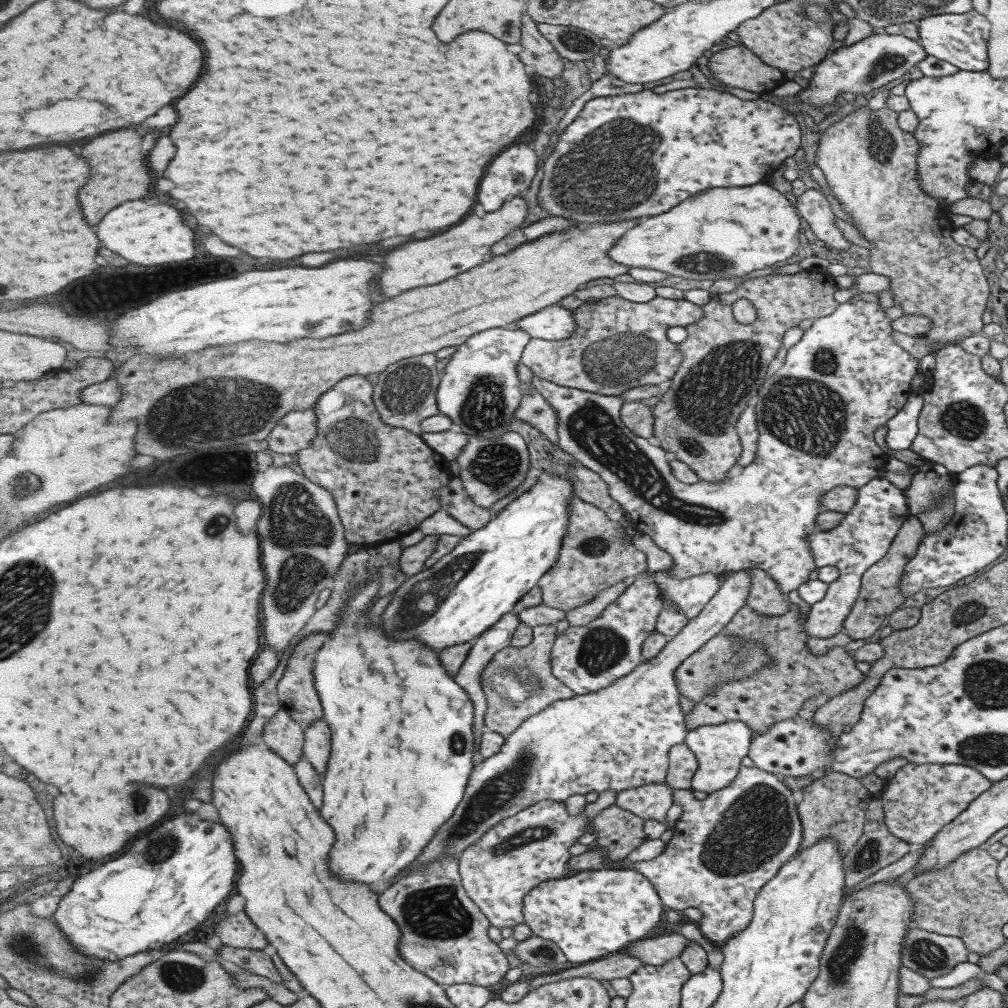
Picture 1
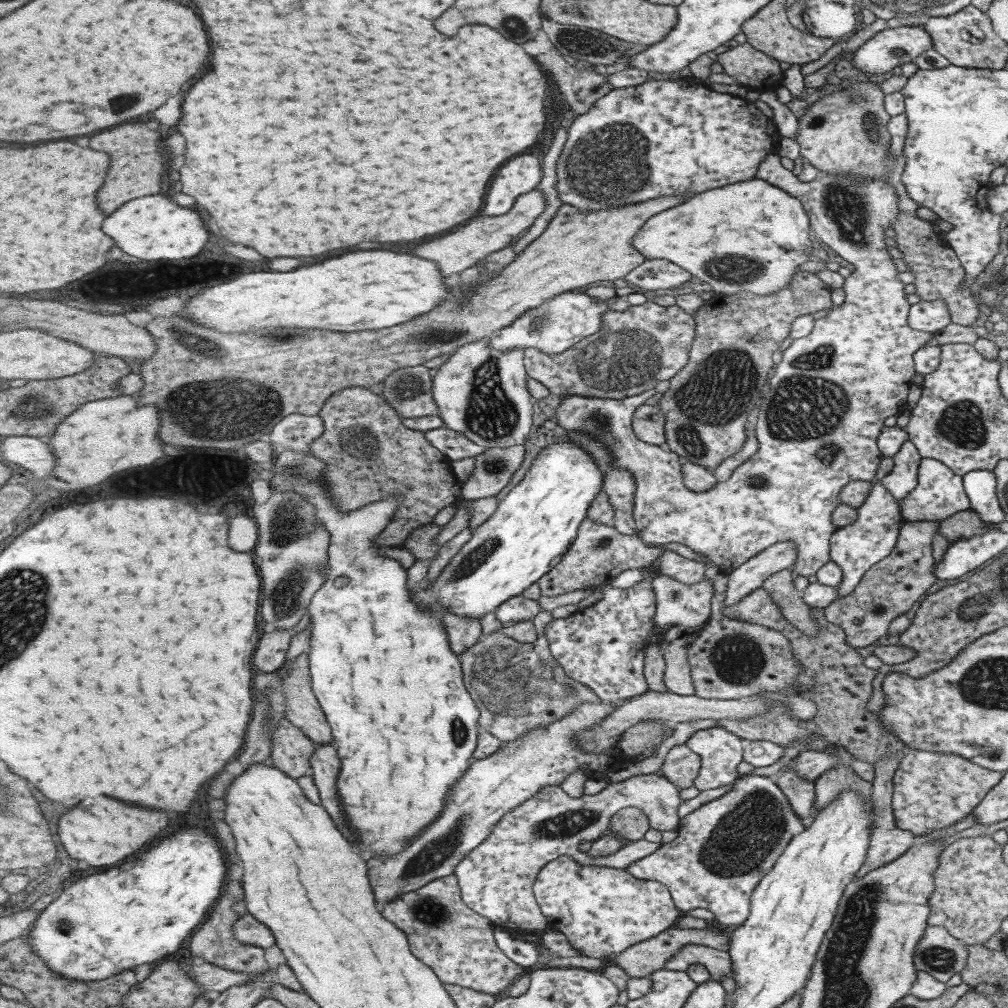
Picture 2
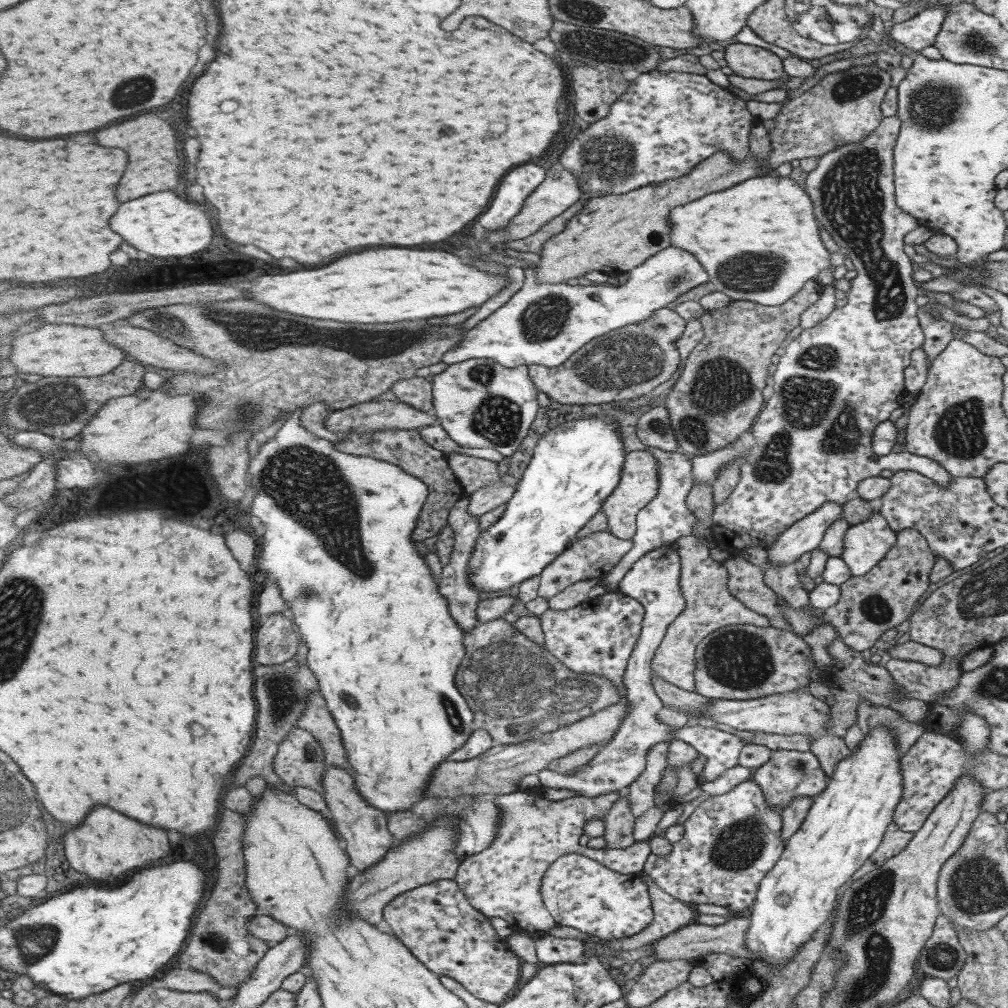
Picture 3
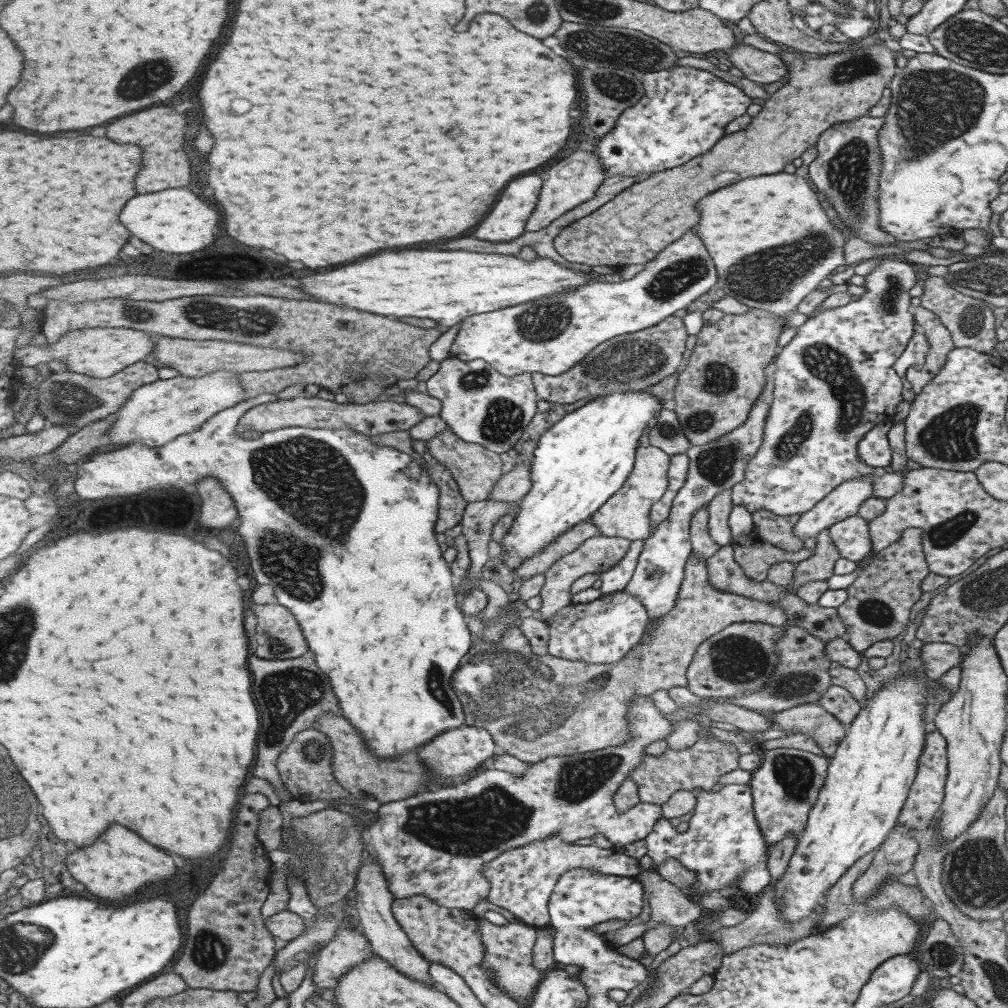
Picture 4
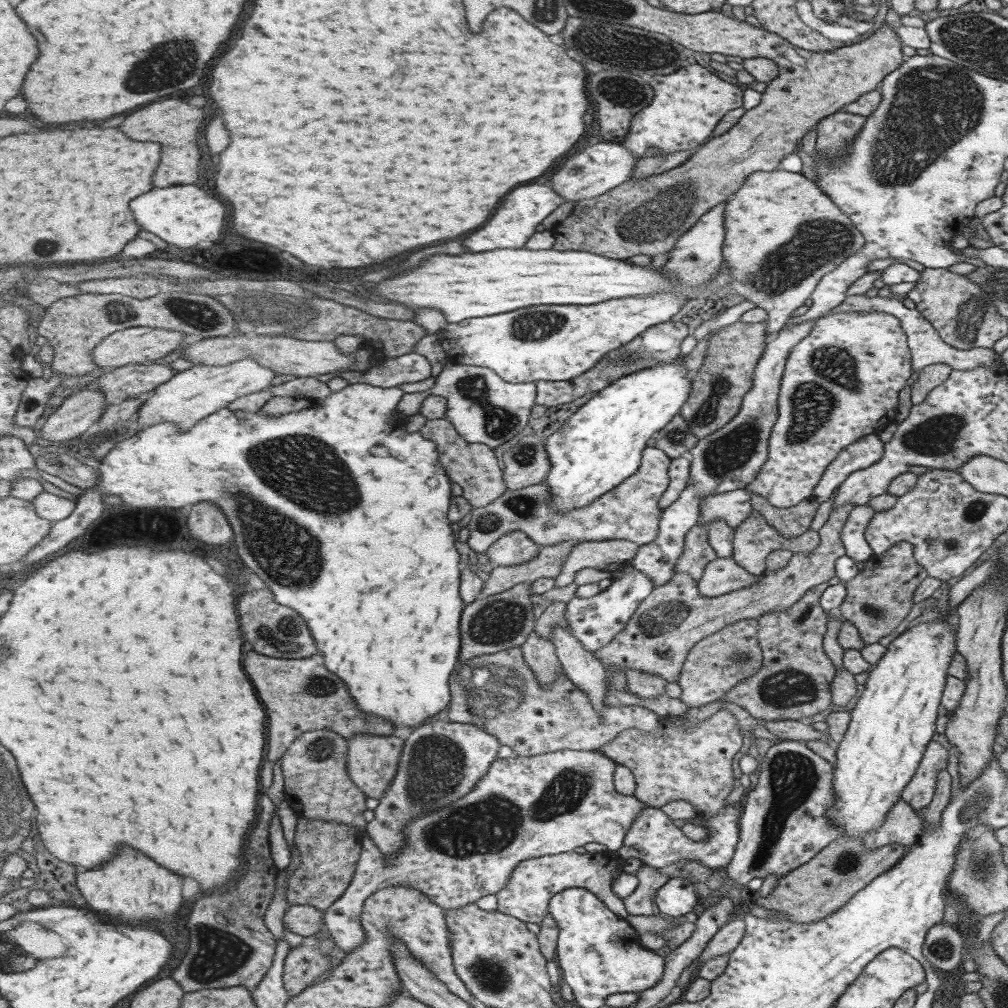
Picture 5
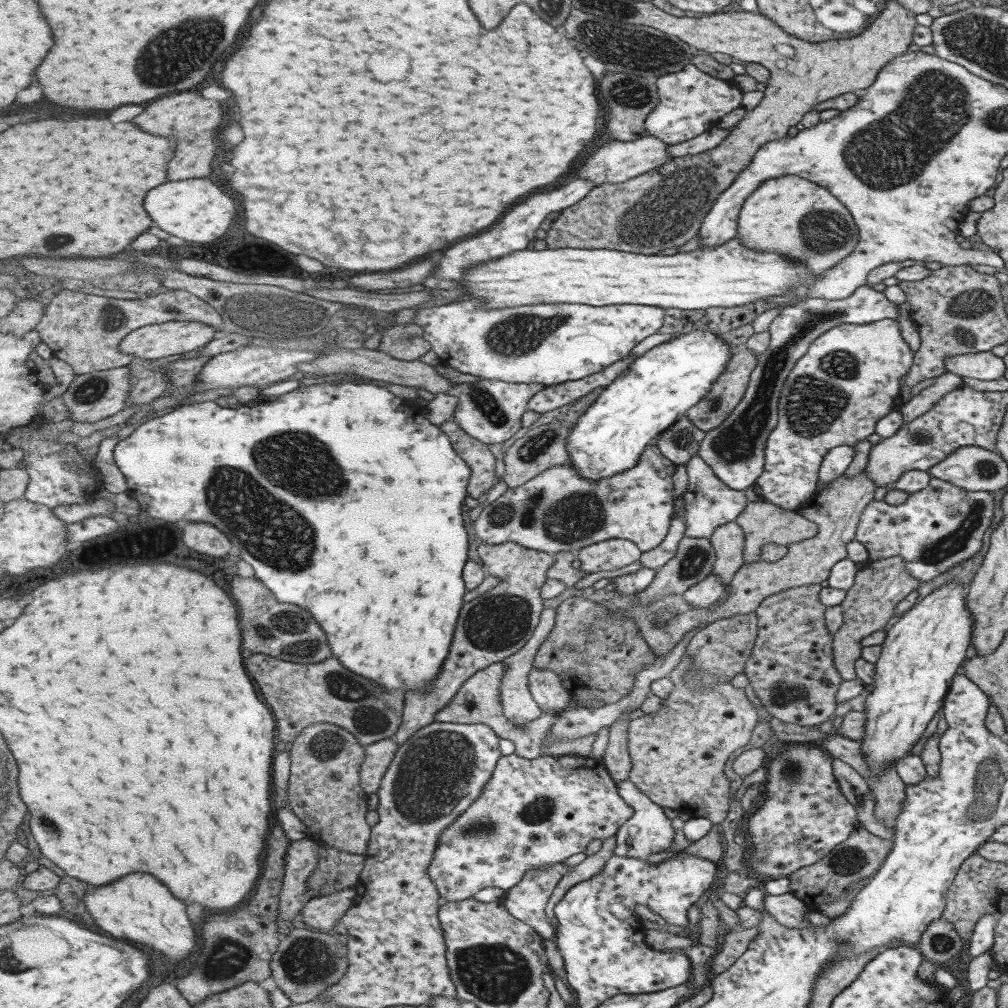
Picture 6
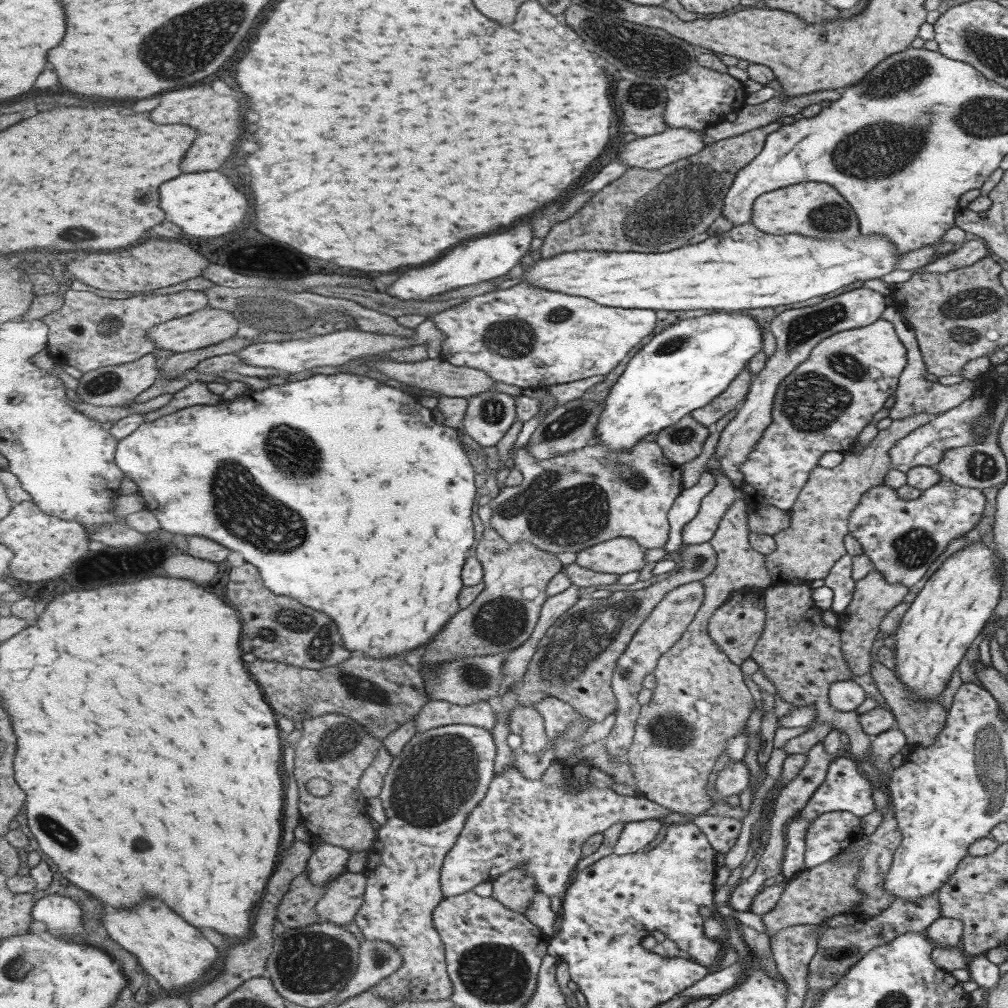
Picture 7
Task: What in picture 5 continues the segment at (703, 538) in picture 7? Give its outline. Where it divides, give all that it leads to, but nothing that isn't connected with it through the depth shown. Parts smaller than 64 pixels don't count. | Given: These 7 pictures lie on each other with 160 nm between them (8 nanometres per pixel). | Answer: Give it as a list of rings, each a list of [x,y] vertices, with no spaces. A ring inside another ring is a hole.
[[[745,490],[711,492],[699,501],[699,516],[696,525],[707,526],[715,520],[723,520],[731,528],[741,525],[751,514],[750,496]]]

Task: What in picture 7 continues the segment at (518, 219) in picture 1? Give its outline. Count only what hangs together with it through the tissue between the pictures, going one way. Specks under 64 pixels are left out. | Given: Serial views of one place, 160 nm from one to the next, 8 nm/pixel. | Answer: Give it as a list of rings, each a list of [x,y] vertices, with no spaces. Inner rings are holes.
[[[670,128],[665,132],[639,137],[625,144],[624,149],[616,154],[631,169],[644,168],[657,170],[678,160],[697,154],[703,147],[704,130],[694,128]]]

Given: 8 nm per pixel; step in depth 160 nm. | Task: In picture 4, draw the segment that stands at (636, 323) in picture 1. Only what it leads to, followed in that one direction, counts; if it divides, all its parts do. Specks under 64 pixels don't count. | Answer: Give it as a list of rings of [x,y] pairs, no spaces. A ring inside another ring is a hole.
[[[670,316],[645,330],[623,335],[596,346],[581,363],[559,376],[534,372],[536,391],[541,399],[560,404],[573,404],[583,398],[593,401],[612,392],[645,390],[677,372],[687,350],[687,330],[683,320]]]

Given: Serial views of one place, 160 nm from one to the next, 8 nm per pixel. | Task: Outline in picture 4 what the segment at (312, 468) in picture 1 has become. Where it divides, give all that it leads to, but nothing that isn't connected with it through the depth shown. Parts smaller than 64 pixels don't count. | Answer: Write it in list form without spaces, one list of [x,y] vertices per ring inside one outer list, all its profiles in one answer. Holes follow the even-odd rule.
[[[412,439],[412,449],[425,461],[427,472],[433,478],[435,485],[441,488],[441,510],[439,510],[439,521],[437,532],[443,533],[463,521],[463,514],[469,504],[462,495],[458,482],[454,480],[451,472],[435,459],[427,448],[427,441]]]

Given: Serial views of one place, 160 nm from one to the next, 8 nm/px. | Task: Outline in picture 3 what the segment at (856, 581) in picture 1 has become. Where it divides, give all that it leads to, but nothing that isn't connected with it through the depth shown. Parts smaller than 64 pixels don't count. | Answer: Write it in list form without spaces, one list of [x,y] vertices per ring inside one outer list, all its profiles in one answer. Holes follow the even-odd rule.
[[[873,510],[871,518],[850,526],[844,532],[840,559],[850,570],[851,576],[863,576],[885,556],[895,544],[896,534],[887,522]]]

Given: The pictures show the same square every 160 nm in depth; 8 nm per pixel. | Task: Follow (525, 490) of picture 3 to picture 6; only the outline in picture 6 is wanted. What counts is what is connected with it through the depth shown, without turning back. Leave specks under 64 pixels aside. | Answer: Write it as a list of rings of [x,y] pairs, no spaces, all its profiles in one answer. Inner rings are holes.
[[[695,330],[691,334],[679,334],[667,343],[661,343],[637,357],[621,376],[604,387],[594,403],[578,417],[567,440],[567,451],[571,457],[569,464],[579,469],[579,473],[591,481],[612,478],[639,465],[651,440],[673,427],[679,419],[687,417],[691,408],[703,399],[706,392],[717,382],[718,376],[725,371],[726,364],[733,355],[725,343],[729,343],[726,336],[721,341],[717,334]]]

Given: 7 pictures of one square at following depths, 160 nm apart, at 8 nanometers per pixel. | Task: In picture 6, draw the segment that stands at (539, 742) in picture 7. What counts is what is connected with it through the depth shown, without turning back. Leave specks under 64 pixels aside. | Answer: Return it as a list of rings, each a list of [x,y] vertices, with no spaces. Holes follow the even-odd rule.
[[[556,608],[544,609],[540,616],[540,623],[535,629],[533,636],[528,640],[528,643],[513,654],[513,656],[507,657],[505,664],[508,666],[508,671],[502,680],[502,699],[504,704],[504,711],[506,712],[507,720],[511,720],[511,724],[515,724],[518,727],[526,727],[527,724],[534,723],[535,720],[539,720],[542,715],[542,708],[539,706],[538,701],[530,691],[530,672],[534,667],[534,660],[538,655],[539,649],[543,646],[544,642],[548,639],[548,636],[552,634],[552,630],[557,626]]]

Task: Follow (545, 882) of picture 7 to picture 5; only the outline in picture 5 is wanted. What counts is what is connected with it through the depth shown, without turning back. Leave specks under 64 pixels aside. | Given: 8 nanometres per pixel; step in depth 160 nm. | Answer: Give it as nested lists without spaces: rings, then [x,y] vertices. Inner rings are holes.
[[[560,750],[557,752],[550,752],[549,754],[539,756],[515,756],[511,758],[502,758],[496,760],[490,771],[474,786],[474,790],[469,795],[462,796],[461,799],[447,805],[446,807],[429,811],[422,814],[418,819],[413,819],[406,826],[406,847],[402,848],[396,854],[394,859],[386,862],[386,856],[381,852],[379,845],[371,838],[371,835],[366,831],[363,834],[364,845],[362,848],[361,858],[356,868],[354,879],[350,885],[344,889],[343,896],[336,900],[324,914],[326,928],[330,935],[330,945],[334,951],[343,951],[344,956],[359,949],[361,945],[365,945],[367,941],[367,934],[363,930],[362,914],[364,911],[365,901],[374,895],[378,890],[387,886],[410,886],[417,888],[421,892],[426,892],[431,897],[435,904],[438,904],[444,910],[453,910],[454,908],[463,908],[468,904],[475,904],[480,898],[489,896],[490,894],[497,894],[505,884],[509,883],[511,875],[514,874],[514,868],[523,861],[539,858],[540,856],[558,855],[561,853],[571,852],[579,846],[585,847],[589,843],[599,843],[607,846],[609,851],[618,851],[623,848],[626,842],[627,833],[631,830],[633,823],[640,816],[640,812],[647,808],[647,805],[639,801],[635,796],[625,796],[615,789],[614,776],[618,767],[618,762],[605,758],[598,753],[592,751],[574,751],[574,750]]]

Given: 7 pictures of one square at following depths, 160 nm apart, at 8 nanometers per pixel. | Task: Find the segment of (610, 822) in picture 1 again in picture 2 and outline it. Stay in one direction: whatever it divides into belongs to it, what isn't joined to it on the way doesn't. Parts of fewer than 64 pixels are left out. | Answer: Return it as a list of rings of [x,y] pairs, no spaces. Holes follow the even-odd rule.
[[[629,807],[613,816],[609,831],[610,834],[622,837],[626,842],[635,842],[645,839],[651,829],[650,818],[642,808]]]

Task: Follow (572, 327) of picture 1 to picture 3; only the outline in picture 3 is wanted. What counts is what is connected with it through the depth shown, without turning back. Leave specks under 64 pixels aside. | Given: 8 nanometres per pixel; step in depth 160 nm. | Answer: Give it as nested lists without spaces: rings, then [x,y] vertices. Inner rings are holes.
[[[670,247],[658,252],[646,263],[630,271],[626,283],[617,286],[538,282],[538,276],[534,273],[534,269],[526,267],[524,268],[523,286],[503,306],[470,329],[464,341],[449,351],[443,361],[452,365],[471,359],[493,359],[507,368],[521,365],[530,367],[532,364],[561,367],[581,347],[585,347],[587,343],[591,343],[597,337],[617,331],[630,324],[642,323],[651,318],[655,312],[667,308],[669,302],[673,302],[681,294],[689,292],[698,284],[707,282],[709,275],[705,270],[698,260],[695,260],[695,256],[685,249],[677,247]]]

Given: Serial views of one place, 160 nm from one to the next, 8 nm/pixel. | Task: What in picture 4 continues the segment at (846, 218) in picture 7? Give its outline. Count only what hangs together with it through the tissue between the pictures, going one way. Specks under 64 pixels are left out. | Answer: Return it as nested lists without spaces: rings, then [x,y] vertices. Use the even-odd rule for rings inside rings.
[[[781,170],[738,180],[704,197],[697,204],[697,209],[701,212],[701,218],[693,229],[701,236],[710,256],[715,256],[712,259],[715,267],[719,268],[716,285],[723,294],[750,309],[761,309],[783,317],[785,325],[795,330],[808,319],[797,311],[799,301],[814,290],[823,278],[829,277],[834,268],[845,264],[843,245],[849,238],[848,231],[833,220],[829,223],[815,192],[805,179],[794,173]]]

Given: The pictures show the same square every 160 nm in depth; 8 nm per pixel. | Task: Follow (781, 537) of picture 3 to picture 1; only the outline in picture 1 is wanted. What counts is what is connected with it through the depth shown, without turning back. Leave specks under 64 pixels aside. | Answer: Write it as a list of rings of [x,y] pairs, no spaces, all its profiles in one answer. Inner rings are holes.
[[[753,568],[739,570],[737,573],[733,573],[733,575],[727,577],[727,579],[723,581],[723,584],[720,584],[720,588],[715,592],[713,598],[706,603],[703,611],[695,619],[691,619],[688,622],[688,625],[678,635],[671,638],[661,654],[657,655],[654,659],[648,661],[644,660],[637,670],[630,672],[629,675],[617,680],[617,682],[613,683],[611,686],[602,688],[601,691],[584,695],[575,695],[573,698],[558,700],[551,703],[545,711],[541,711],[537,716],[531,716],[529,720],[525,720],[523,724],[519,725],[517,730],[514,730],[510,735],[507,735],[506,743],[502,746],[502,751],[499,752],[498,755],[485,759],[479,766],[476,766],[476,769],[471,775],[468,787],[466,788],[466,796],[459,805],[454,817],[442,826],[442,830],[440,830],[432,842],[426,846],[426,850],[422,852],[422,855],[413,864],[400,872],[399,879],[410,875],[410,872],[414,871],[419,865],[428,865],[430,862],[442,859],[443,857],[461,857],[463,851],[471,847],[472,844],[477,843],[487,831],[490,831],[493,827],[497,826],[502,820],[505,820],[510,816],[518,815],[522,810],[525,810],[542,800],[562,800],[562,802],[566,802],[566,800],[570,799],[572,796],[589,794],[589,792],[598,792],[601,794],[601,792],[613,790],[617,794],[623,790],[629,790],[630,788],[639,788],[647,786],[648,784],[657,782],[663,784],[666,782],[668,772],[670,771],[670,750],[677,744],[685,743],[688,733],[686,728],[686,714],[683,714],[681,698],[679,698],[680,690],[677,685],[676,671],[691,655],[694,654],[695,651],[698,650],[698,648],[701,648],[703,644],[709,642],[710,638],[713,638],[713,636],[723,630],[724,626],[731,620],[731,617],[744,605],[747,594],[751,592],[751,570],[753,570]]]

